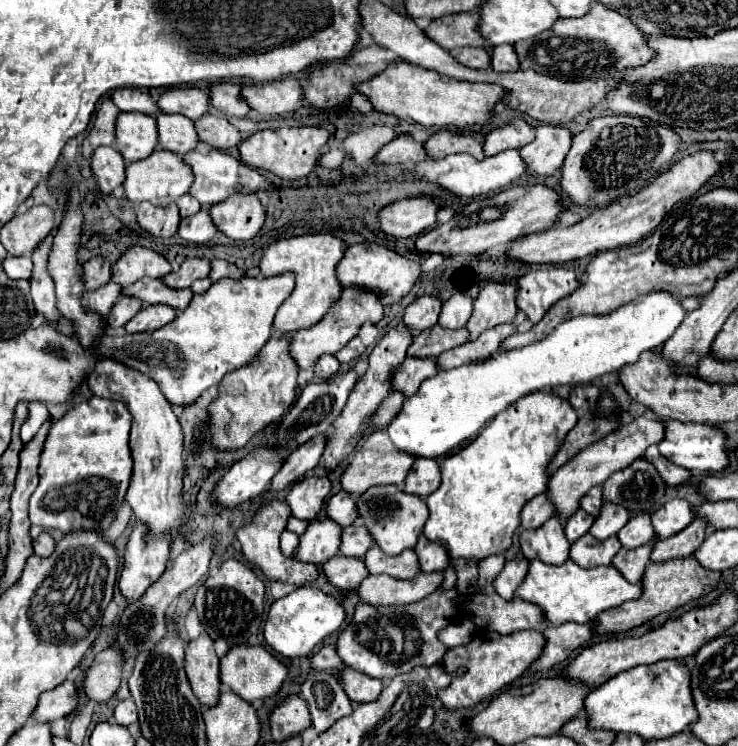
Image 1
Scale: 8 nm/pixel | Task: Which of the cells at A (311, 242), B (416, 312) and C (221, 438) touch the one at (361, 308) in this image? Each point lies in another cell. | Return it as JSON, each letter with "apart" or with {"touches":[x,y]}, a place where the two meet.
{"A":{"touches":[323,314]},"B":"apart","C":{"touches":[291,354]}}

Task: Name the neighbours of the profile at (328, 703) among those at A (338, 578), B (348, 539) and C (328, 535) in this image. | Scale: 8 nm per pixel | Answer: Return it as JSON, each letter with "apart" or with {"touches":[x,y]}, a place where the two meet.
{"A":"apart","B":"apart","C":"apart"}

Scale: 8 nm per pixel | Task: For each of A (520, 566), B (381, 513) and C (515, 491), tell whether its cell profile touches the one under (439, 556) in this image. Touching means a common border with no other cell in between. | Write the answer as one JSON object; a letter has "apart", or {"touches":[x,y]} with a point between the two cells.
{"A":"apart","B":{"touches":[417,541]},"C":{"touches":[440,544]}}

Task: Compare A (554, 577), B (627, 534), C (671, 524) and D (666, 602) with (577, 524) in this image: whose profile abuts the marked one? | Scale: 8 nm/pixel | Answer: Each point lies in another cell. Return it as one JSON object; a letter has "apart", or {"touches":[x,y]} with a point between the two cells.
{"A":"apart","B":"apart","C":"apart","D":"apart"}

